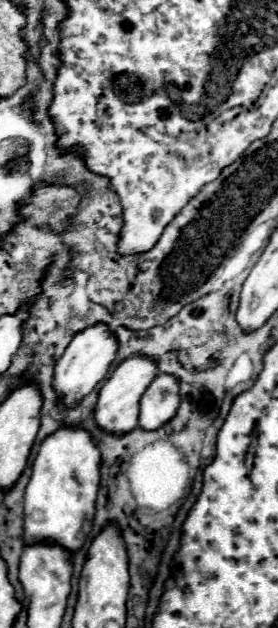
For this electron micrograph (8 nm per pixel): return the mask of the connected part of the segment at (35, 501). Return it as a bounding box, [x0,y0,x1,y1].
[24,425,100,553]

